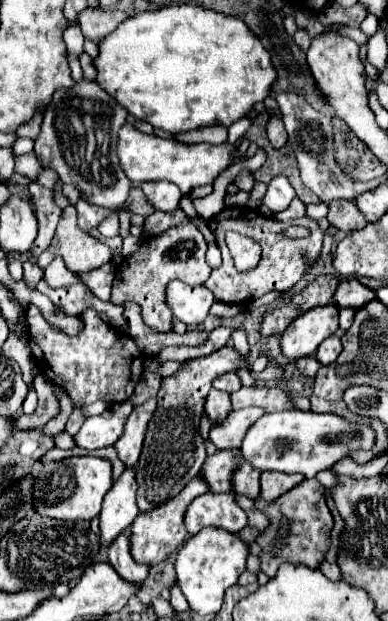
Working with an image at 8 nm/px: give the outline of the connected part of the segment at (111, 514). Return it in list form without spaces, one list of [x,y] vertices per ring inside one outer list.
[[[126,467],[124,473],[114,481],[112,489],[106,493],[104,503],[102,503],[102,513],[100,513],[102,545],[110,545],[116,539],[116,535],[120,535],[138,517],[138,507],[136,507],[134,495],[136,495],[136,473],[134,473],[134,467]]]

